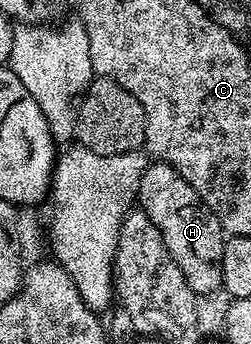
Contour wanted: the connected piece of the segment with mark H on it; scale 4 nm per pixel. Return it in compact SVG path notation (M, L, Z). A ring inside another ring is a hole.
M154 160L146 164L141 182L137 188L139 208L145 212L147 219L159 227L171 259L179 263L187 287L198 295L222 292L223 283L223 247L226 234L217 222L217 216L201 202L201 196L183 179L183 175L165 161Z

